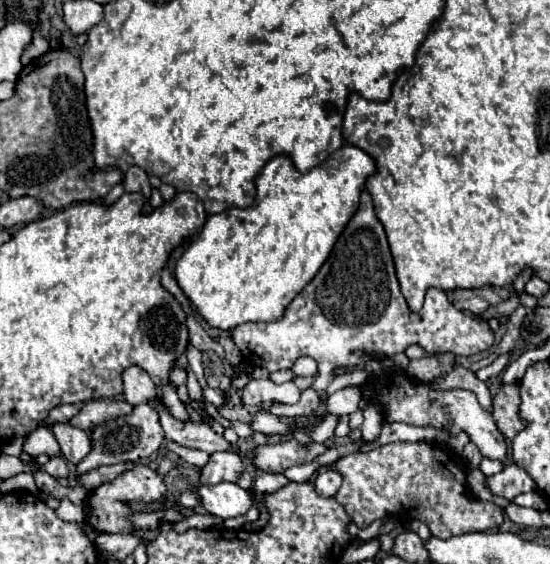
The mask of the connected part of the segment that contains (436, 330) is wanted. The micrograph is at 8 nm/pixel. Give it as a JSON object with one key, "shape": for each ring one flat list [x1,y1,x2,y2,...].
{"shape":[[367,191,361,193,361,203,349,225,339,235,329,259,323,263,319,273,307,283,307,287,287,305,285,313,277,321,269,323,243,323,231,329,231,337,235,345,239,347,243,361,253,367,265,367,267,371,281,371,291,369,293,363,299,357,313,357,319,365,319,373,313,381,315,393,321,397,321,403,315,411,311,411,309,425,305,431,313,431,327,415,327,387,335,379,335,369,353,369,357,365,365,365,375,355,397,355,403,353,409,345,417,343,429,353,455,353,455,355,475,355,481,351,487,351,493,345,493,333,489,325,477,317,465,317,459,309,453,307,453,303,447,299,445,291,429,289,425,297,425,307,419,313,411,313,407,307,405,297,399,291,399,283,395,277,393,257,387,245,387,237,383,231,381,221,377,219,373,211,373,201]]}

